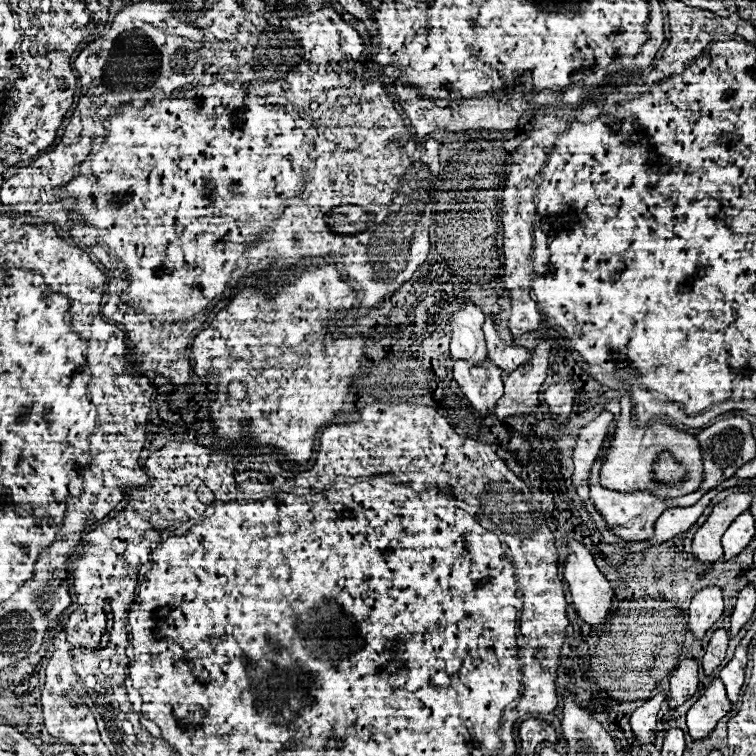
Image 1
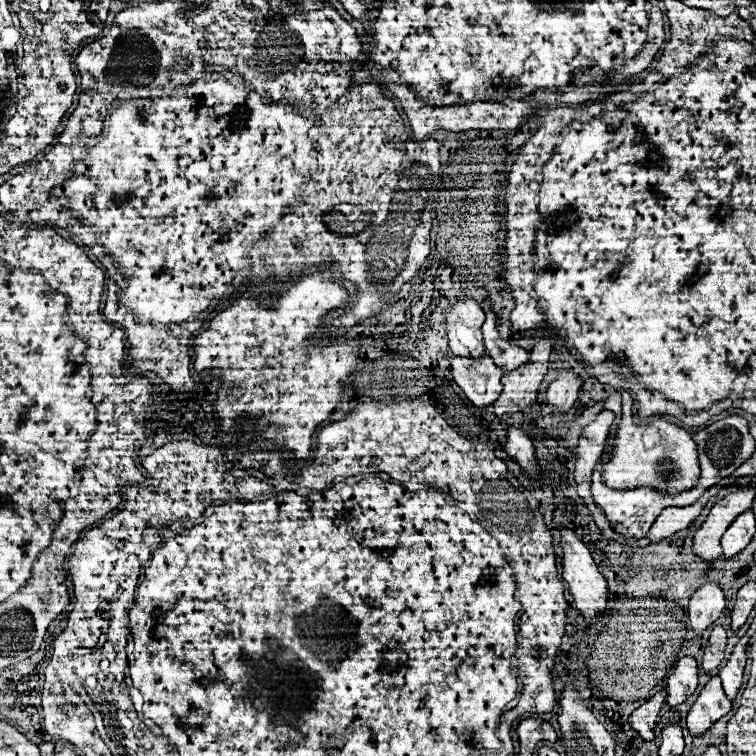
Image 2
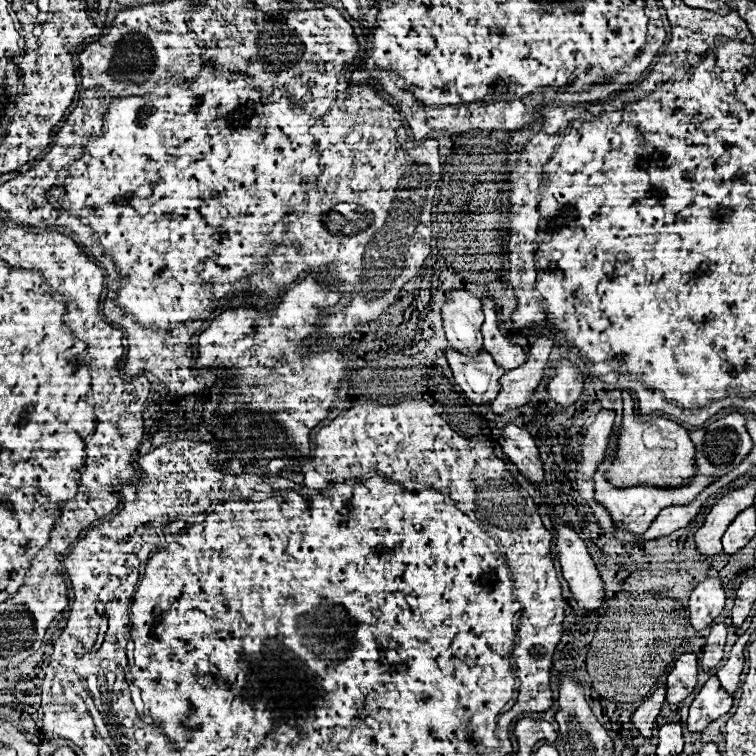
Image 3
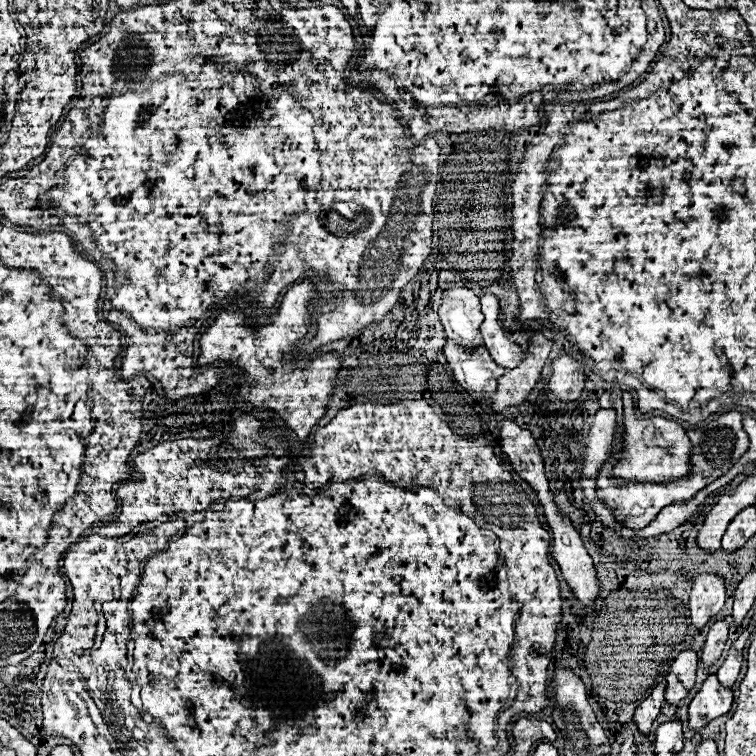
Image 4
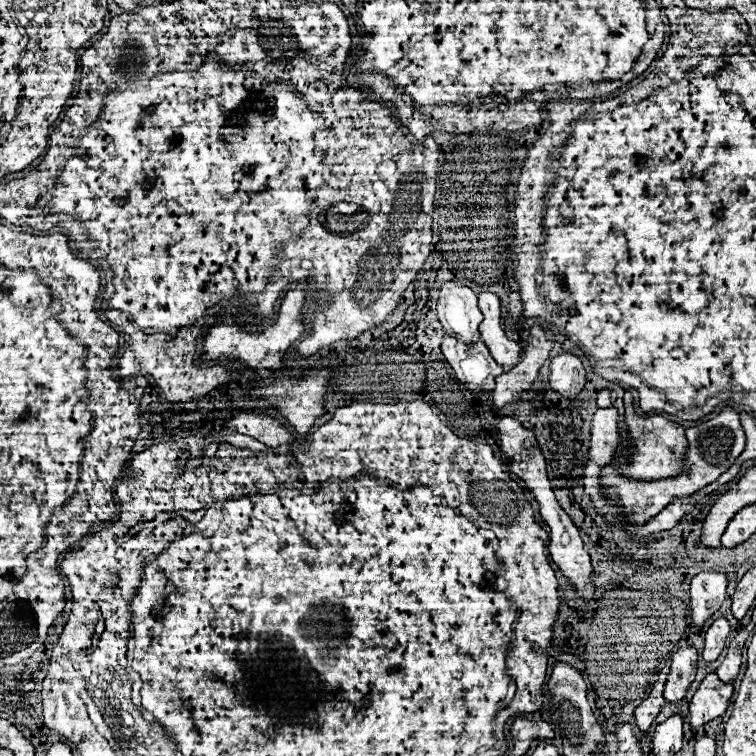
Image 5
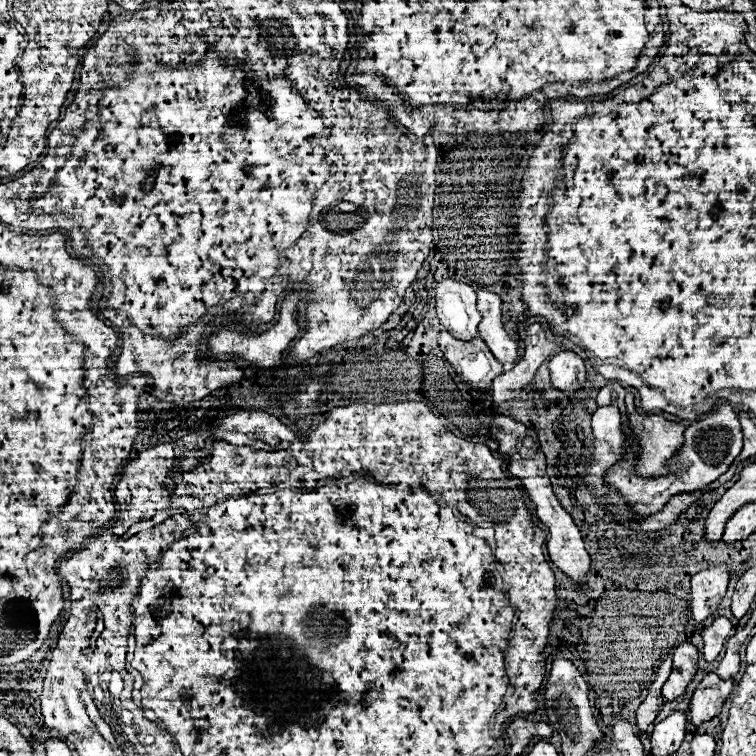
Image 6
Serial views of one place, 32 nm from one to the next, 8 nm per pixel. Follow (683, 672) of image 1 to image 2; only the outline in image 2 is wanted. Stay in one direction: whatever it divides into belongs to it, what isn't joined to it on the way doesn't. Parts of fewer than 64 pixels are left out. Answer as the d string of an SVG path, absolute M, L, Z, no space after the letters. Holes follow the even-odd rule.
M684 656L676 662L672 674L668 676L668 696L666 702L670 706L682 704L688 696L694 694L698 684L698 662L694 656Z

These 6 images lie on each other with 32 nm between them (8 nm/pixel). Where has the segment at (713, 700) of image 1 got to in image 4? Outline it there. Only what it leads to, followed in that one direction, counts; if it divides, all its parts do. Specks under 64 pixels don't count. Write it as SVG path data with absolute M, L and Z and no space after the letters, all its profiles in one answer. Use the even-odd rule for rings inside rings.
M710 674L700 690L696 692L694 700L690 702L688 710L688 724L692 730L698 730L712 722L714 718L726 714L732 706L732 690L722 686L716 678L716 674Z

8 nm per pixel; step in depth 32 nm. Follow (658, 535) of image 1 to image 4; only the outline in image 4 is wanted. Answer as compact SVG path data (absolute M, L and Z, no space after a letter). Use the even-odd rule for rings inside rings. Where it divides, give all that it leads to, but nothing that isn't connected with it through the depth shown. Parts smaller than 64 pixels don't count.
M698 492L692 500L686 500L686 502L676 502L676 504L670 504L666 508L662 508L662 512L642 530L638 532L632 532L634 536L638 538L648 538L648 536L658 536L658 534L664 534L664 532L672 532L676 526L684 524L688 516L692 516L692 512L704 502L704 498L708 496L708 492Z

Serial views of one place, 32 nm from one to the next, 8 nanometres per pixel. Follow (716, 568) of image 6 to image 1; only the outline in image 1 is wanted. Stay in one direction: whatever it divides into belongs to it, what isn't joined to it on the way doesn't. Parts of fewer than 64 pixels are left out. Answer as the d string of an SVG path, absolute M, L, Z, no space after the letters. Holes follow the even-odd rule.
M706 586L690 602L688 614L690 614L690 630L698 640L704 638L704 634L714 626L714 622L724 612L724 598L722 590L718 586Z

